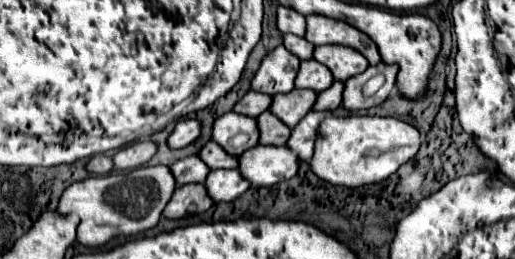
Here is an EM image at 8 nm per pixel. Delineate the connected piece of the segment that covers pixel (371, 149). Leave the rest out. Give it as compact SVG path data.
M350 115L326 119L318 127L318 139L314 141L314 155L310 169L318 179L330 185L360 187L368 183L380 183L398 171L400 165L408 163L420 147L420 133L394 117L372 117L372 115Z

